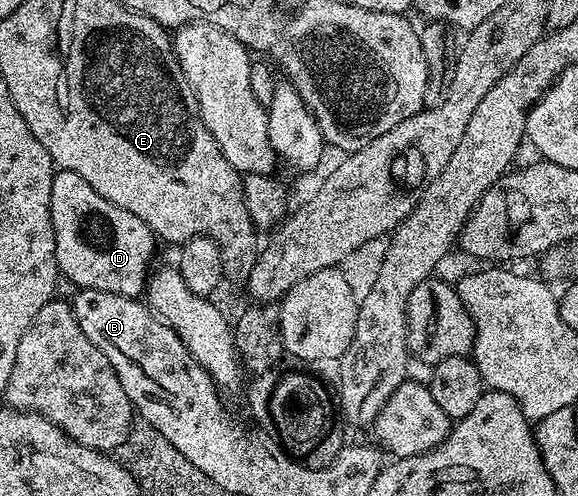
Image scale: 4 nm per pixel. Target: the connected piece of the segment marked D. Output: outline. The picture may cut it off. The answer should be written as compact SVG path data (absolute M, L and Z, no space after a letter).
M63 169L53 174L48 208L54 225L56 266L60 268L61 276L73 283L73 288L102 289L106 293L133 297L145 294L146 280L153 266L152 254L156 251L158 237L144 221L134 217L134 213L126 213L126 209L118 209L118 205L106 201L106 197L94 193L94 189L90 189L90 185L86 185L86 181L78 177L78 173Z

